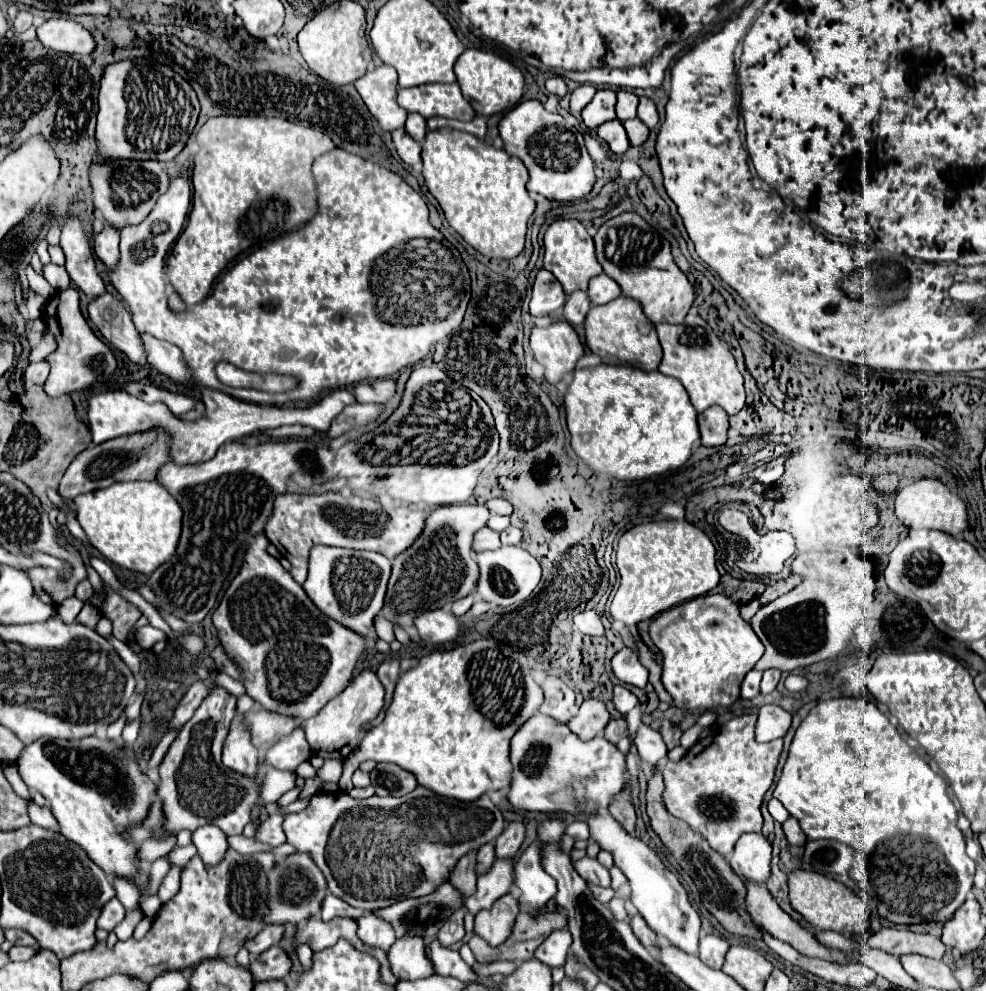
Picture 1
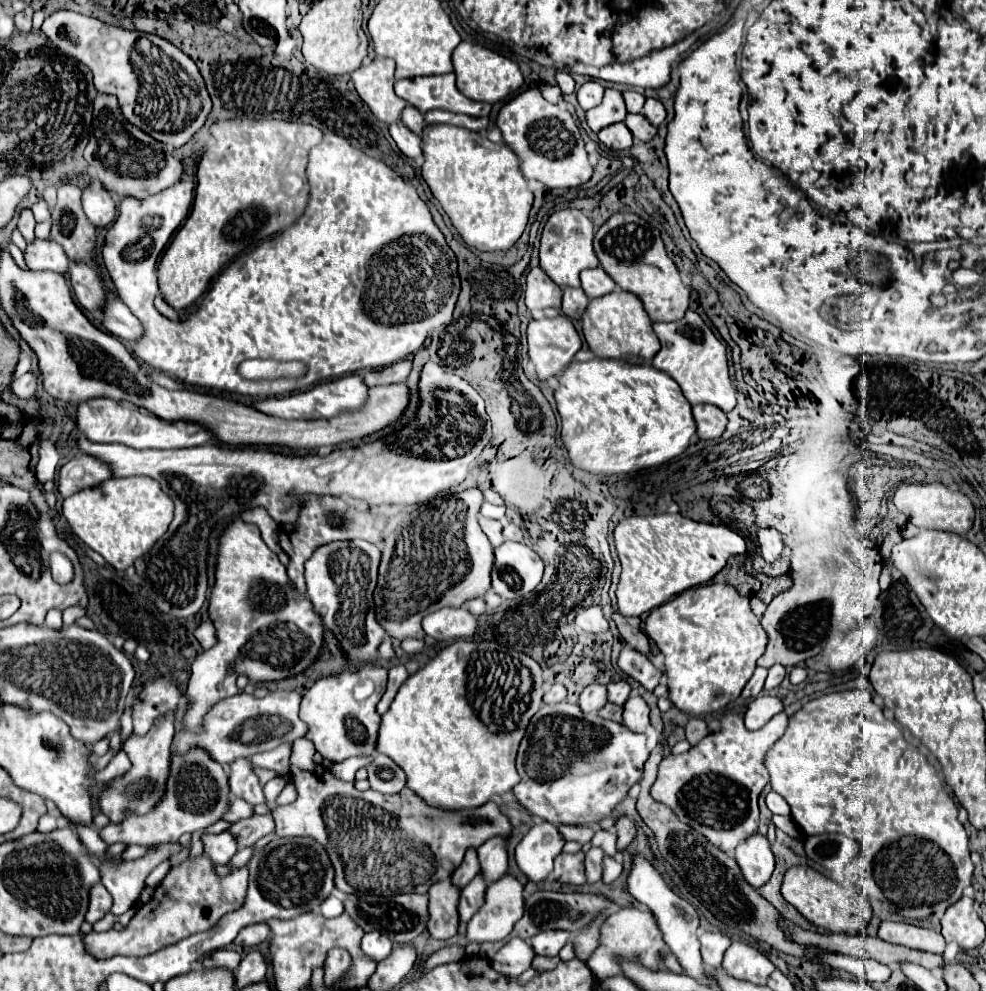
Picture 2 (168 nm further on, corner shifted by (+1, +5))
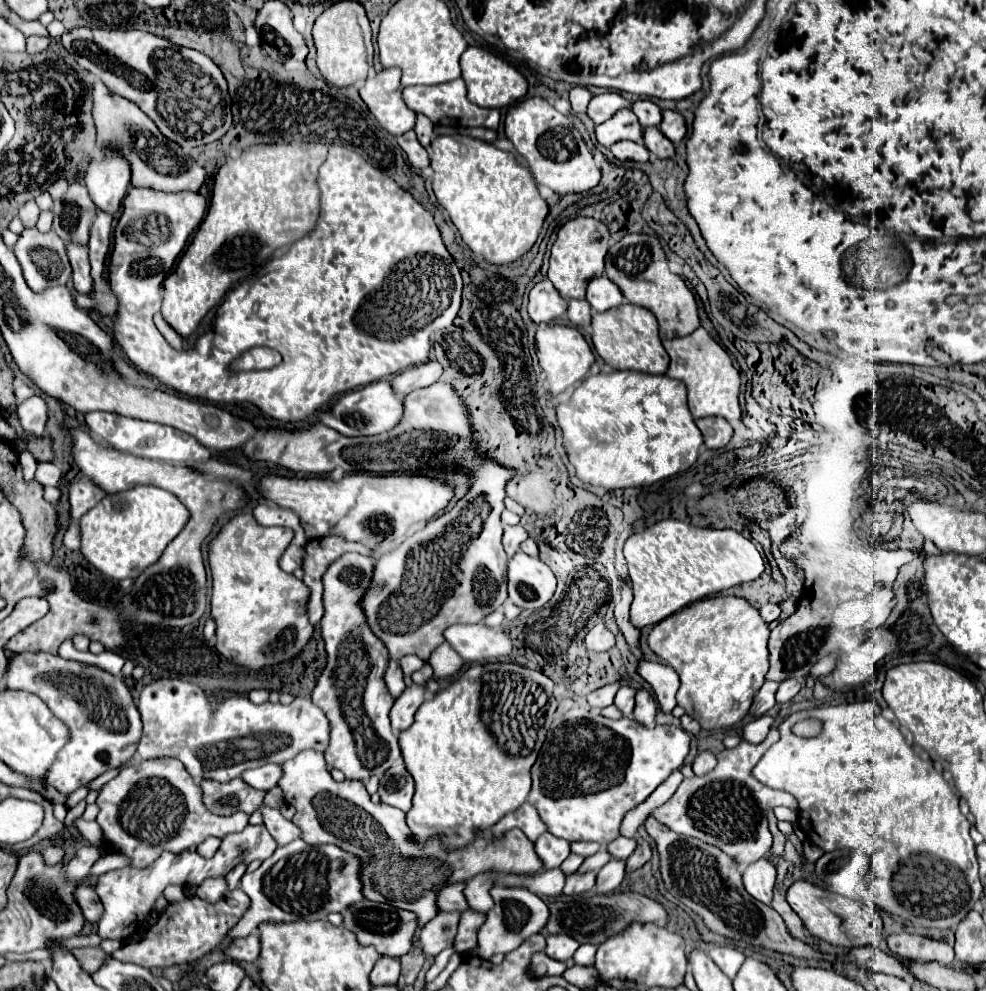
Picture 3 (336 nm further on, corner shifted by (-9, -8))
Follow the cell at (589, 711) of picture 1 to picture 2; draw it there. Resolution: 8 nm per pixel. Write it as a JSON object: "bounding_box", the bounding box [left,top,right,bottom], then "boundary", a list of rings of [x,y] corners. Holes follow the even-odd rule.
{"bounding_box":[579,683,607,713],"boundary":[[[599,683],[587,685],[579,697],[579,707],[583,709],[583,713],[597,713],[607,703],[605,693],[607,693],[605,685],[599,685]]]}

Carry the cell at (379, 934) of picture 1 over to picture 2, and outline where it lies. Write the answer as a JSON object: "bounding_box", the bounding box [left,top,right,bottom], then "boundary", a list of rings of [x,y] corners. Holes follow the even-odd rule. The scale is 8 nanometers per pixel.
{"bounding_box":[361,931,393,961],"boundary":[[[371,931],[371,933],[365,933],[365,937],[361,941],[361,949],[373,961],[381,961],[381,959],[385,959],[391,953],[393,943],[383,933]]]}

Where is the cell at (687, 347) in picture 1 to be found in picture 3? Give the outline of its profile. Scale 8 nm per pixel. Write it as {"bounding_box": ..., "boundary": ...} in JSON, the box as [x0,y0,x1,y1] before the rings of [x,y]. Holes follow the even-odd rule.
{"bounding_box":[663,328,741,422],"boundary":[[[697,328],[693,334],[673,340],[663,340],[667,354],[671,356],[667,376],[677,378],[687,386],[689,394],[689,410],[693,418],[705,416],[721,416],[727,422],[741,420],[741,406],[739,406],[739,386],[741,378],[739,372],[733,368],[729,354],[707,334],[705,328]]]}

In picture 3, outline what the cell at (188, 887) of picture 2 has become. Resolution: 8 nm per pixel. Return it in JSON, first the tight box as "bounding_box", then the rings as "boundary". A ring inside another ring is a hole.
{"bounding_box":[111,888,251,968],"boundary":[[[235,888],[229,892],[223,900],[217,904],[205,902],[199,896],[187,896],[181,902],[171,902],[159,922],[145,934],[143,940],[131,942],[115,950],[111,956],[121,962],[131,962],[131,964],[141,964],[143,968],[153,968],[153,966],[173,966],[173,964],[185,964],[185,962],[195,962],[203,958],[207,952],[211,952],[223,936],[241,920],[241,916],[247,912],[251,900],[249,896],[241,890]]]}

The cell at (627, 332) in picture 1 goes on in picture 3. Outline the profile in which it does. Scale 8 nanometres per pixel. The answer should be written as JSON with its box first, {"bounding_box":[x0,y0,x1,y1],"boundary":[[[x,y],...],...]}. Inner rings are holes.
{"bounding_box":[593,302,669,374],"boundary":[[[623,302],[601,314],[593,314],[593,348],[615,370],[637,370],[645,374],[665,374],[669,366],[669,354],[665,352],[655,316],[635,304]]]}

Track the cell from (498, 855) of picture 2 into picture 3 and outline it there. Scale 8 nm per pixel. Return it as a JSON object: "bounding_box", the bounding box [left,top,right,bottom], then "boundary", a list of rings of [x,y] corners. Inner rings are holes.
{"bounding_box":[465,872,495,912],"boundary":[[[485,872],[467,882],[465,896],[473,910],[477,912],[489,912],[493,908],[493,898],[489,896],[489,890],[495,886],[495,872]]]}

